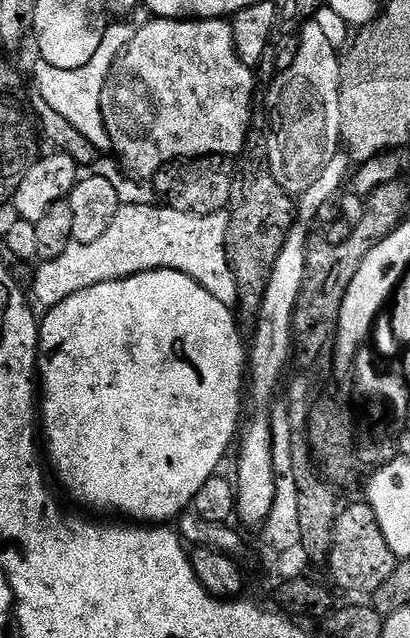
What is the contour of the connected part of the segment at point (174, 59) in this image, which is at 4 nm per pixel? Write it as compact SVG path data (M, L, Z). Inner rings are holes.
M149 19L135 33L136 40L117 58L110 73L101 110L109 129L112 152L117 152L121 165L133 177L151 179L165 165L180 163L195 157L224 155L236 158L236 153L249 137L249 112L253 109L253 73L235 52L233 27L225 19ZM189 41L213 41L213 49L200 53ZM213 61L213 74L201 62Z

